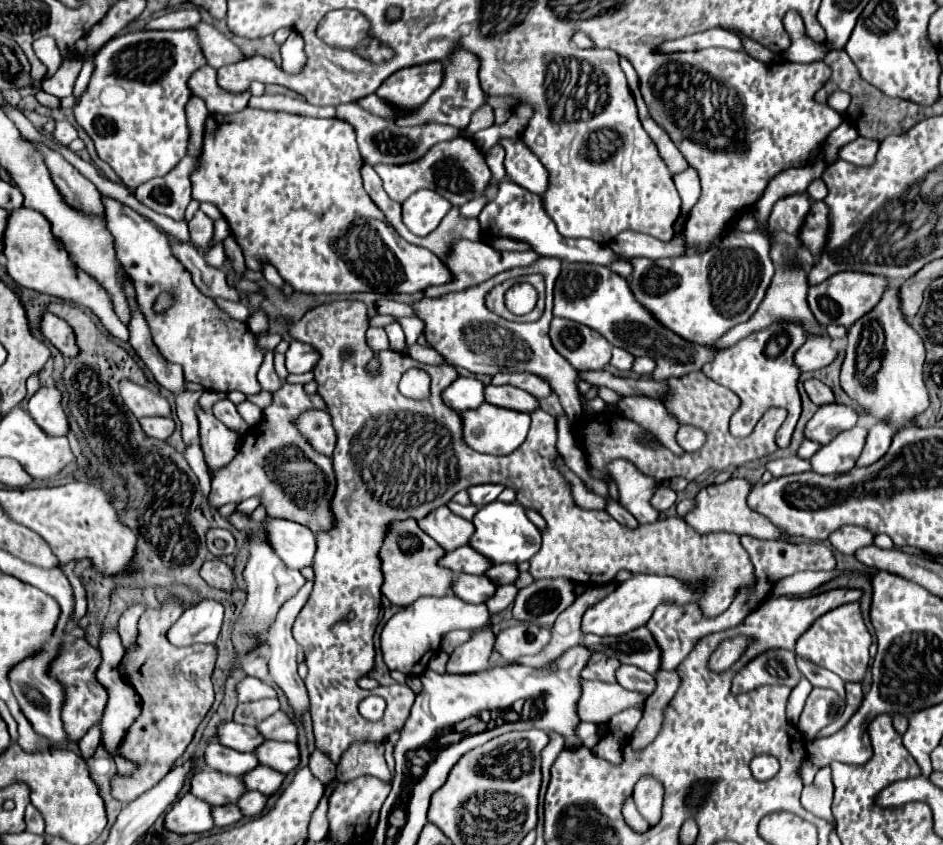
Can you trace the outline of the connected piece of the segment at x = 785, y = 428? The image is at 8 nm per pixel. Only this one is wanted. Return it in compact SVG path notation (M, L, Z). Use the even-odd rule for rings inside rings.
M773 324L767 330L755 332L735 346L721 350L713 362L703 366L703 372L715 380L717 384L735 392L741 400L737 412L731 418L731 434L733 436L747 436L757 420L773 406L785 408L787 418L777 432L777 446L787 448L791 442L791 434L801 414L801 398L797 392L797 380L801 370L793 364L795 350L809 338L809 334L797 324Z

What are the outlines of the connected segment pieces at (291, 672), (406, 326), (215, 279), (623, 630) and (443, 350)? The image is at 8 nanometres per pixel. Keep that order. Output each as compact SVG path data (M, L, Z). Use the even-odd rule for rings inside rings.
M305 582L303 588L301 588L295 596L291 596L291 600L287 600L287 604L283 604L283 608L279 608L275 622L273 622L273 624L269 626L269 630L267 630L269 674L271 674L273 682L285 692L289 704L295 708L295 712L297 712L299 716L303 716L303 712L309 708L309 694L307 694L307 688L305 688L303 680L301 680L299 674L297 674L297 660L295 660L295 658L297 658L297 642L295 642L295 638L291 636L291 626L293 626L297 614L301 612L303 604L307 602L307 598L309 598L309 594L311 594L311 588L313 588L313 582Z
M399 318L399 324L403 326L403 332L407 336L407 346L415 344L419 334L423 332L423 322L419 318Z
M175 242L171 246L171 252L179 258L179 262L185 266L185 270L191 274L193 284L209 298L225 298L225 300L239 300L239 294L235 288L229 288L225 282L227 272L223 268L213 268L205 262L203 254L199 254L191 244Z
M635 574L623 584L619 584L607 598L597 602L595 606L587 608L583 614L583 624L581 632L583 634L597 634L597 636L621 636L627 634L639 626L645 626L647 620L651 618L653 610L657 604L671 600L677 604L687 604L695 602L697 594L687 588L681 580L669 578L669 576L649 576L649 574Z
M541 258L533 266L501 272L501 276L495 276L495 280L487 280L485 284L479 284L475 288L447 294L437 300L423 298L413 308L417 310L419 318L425 322L427 344L435 348L445 358L447 364L461 366L473 374L489 374L489 376L493 376L495 372L533 372L551 384L551 390L559 396L565 414L569 418L579 418L583 410L579 404L579 390L575 386L577 372L575 368L571 368L571 364L567 364L567 360L563 360L563 356L559 356L559 352L555 352L549 340L549 322L553 318L551 314L553 286L559 272L561 272L559 258ZM527 270L529 274L543 274L545 278L547 302L545 302L543 316L531 324L517 324L487 310L485 294L489 292L489 282L505 282L509 278L525 276Z

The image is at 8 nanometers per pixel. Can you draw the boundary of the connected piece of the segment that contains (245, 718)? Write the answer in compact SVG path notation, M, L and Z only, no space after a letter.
M267 698L267 700L257 700L249 704L239 704L235 710L233 720L237 724L247 724L247 726L257 726L265 718L269 718L273 712L279 710L279 700L277 698Z

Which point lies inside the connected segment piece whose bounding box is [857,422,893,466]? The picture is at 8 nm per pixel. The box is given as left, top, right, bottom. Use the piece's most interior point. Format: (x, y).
(879, 437)

